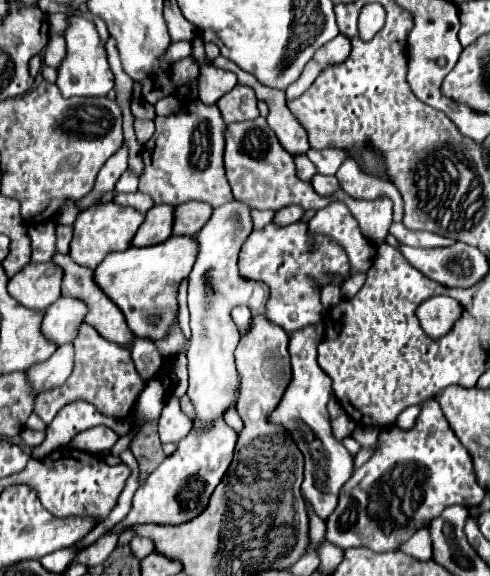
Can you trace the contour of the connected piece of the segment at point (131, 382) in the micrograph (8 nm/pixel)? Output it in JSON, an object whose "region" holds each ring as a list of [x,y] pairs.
{"region":[[[85,322],[79,326],[79,334],[73,340],[73,348],[75,348],[75,368],[73,368],[71,376],[67,378],[67,382],[63,386],[39,394],[35,398],[33,412],[45,424],[49,424],[55,418],[55,414],[59,412],[59,400],[71,400],[71,402],[73,400],[87,400],[103,416],[127,420],[133,414],[139,394],[147,386],[147,382],[141,378],[141,374],[137,372],[137,368],[131,360],[129,348],[113,344],[111,340],[103,338],[91,324],[85,324]]]}

